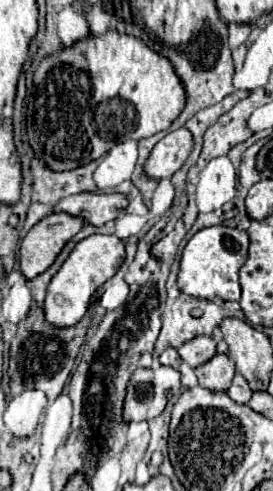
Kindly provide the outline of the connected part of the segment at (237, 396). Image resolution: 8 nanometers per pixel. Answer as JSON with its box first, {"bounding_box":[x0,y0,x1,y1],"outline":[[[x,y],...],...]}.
{"bounding_box":[228,373,252,405],"outline":[[[236,373],[234,381],[232,381],[232,387],[228,389],[228,395],[230,395],[236,403],[242,403],[242,405],[248,403],[248,399],[250,399],[250,395],[252,395],[252,389],[250,389],[250,385],[246,383],[246,379],[244,379],[240,373]]]}

